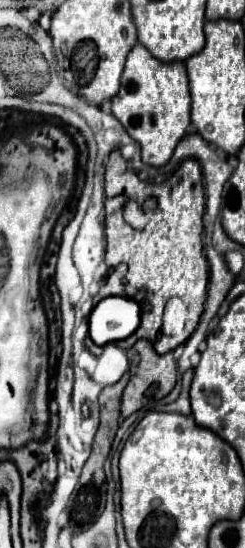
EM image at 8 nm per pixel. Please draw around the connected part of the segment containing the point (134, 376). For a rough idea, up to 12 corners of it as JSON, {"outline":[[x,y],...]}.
{"outline":[[139,339],[123,391],[123,419],[177,383],[173,353]]}

